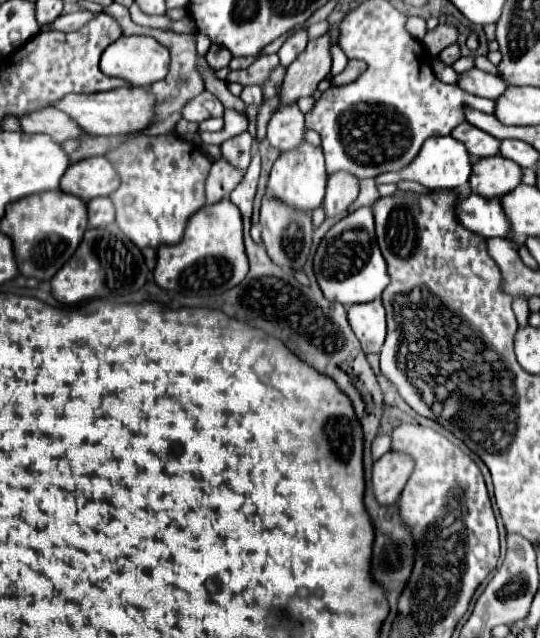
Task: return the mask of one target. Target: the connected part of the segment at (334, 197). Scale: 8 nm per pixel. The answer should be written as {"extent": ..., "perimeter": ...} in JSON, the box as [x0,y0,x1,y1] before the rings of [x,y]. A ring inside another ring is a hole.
{"extent":[324,173,360,217],"perimeter":[[[332,173],[328,177],[326,185],[326,197],[324,197],[324,209],[326,217],[340,217],[348,211],[350,203],[358,197],[360,181],[352,177],[352,173]]]}

